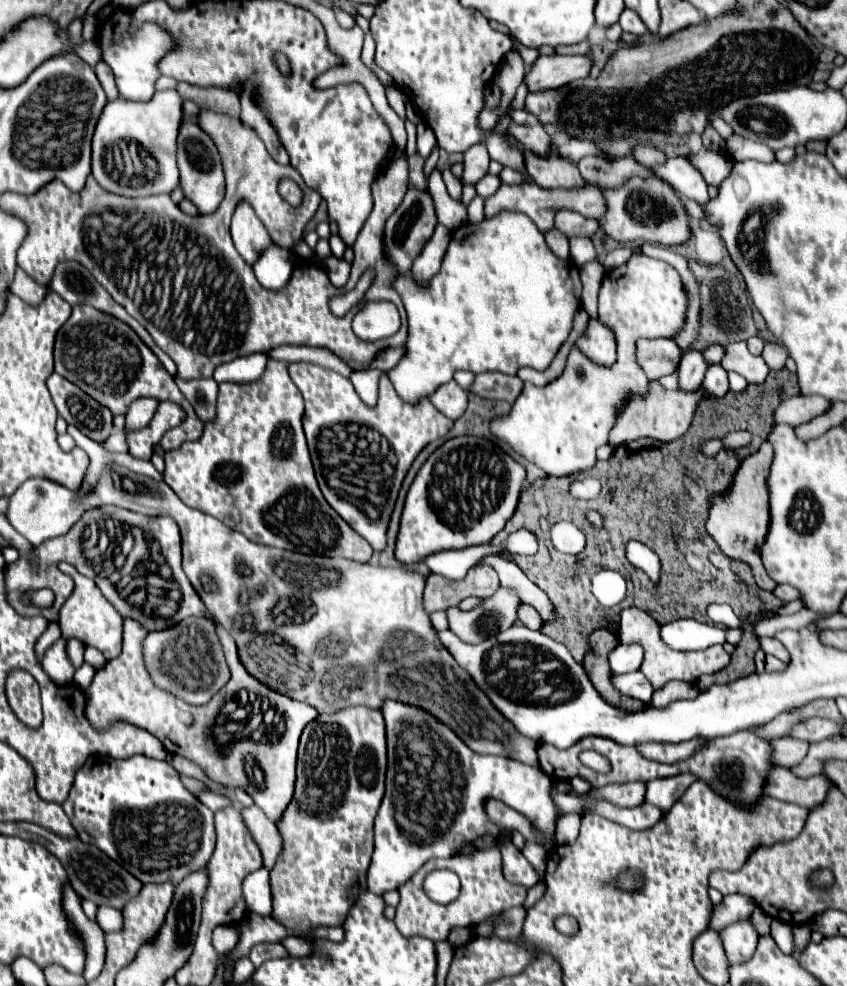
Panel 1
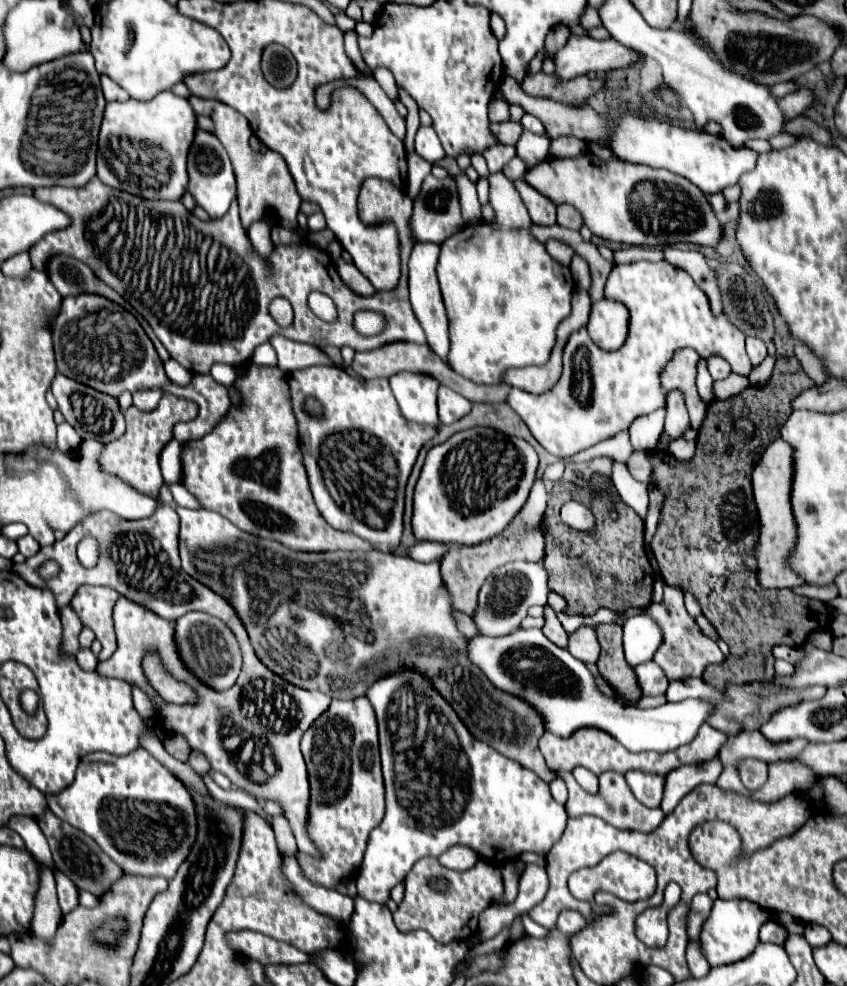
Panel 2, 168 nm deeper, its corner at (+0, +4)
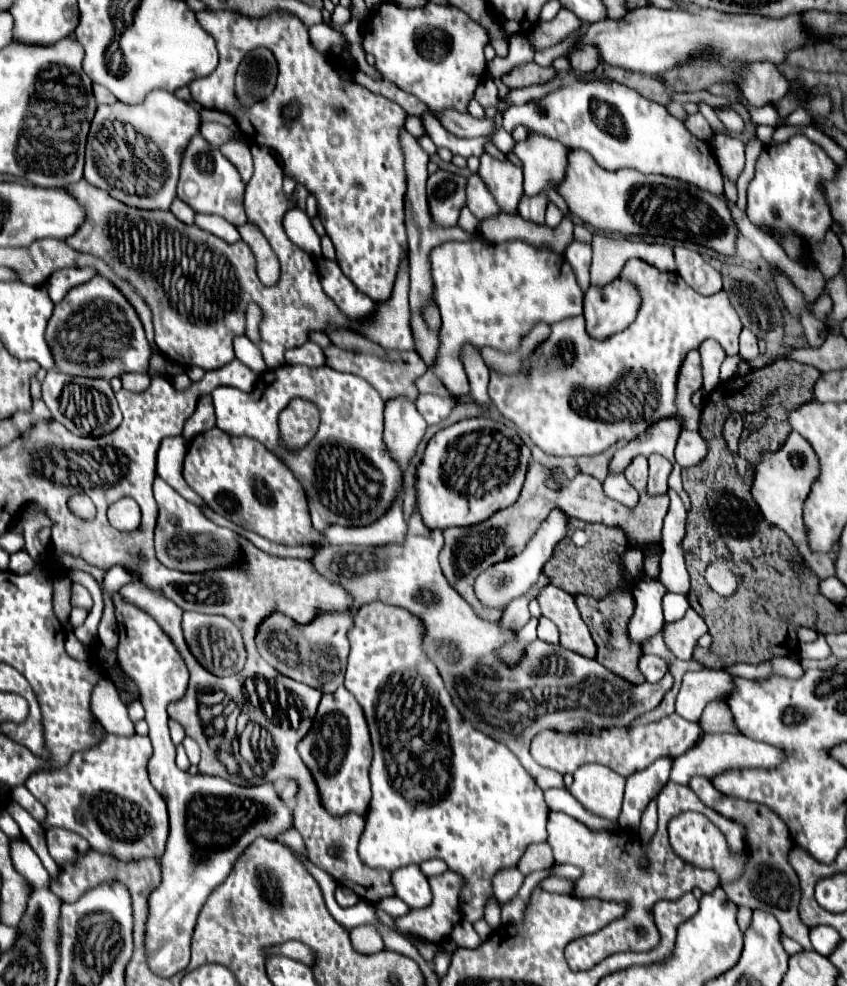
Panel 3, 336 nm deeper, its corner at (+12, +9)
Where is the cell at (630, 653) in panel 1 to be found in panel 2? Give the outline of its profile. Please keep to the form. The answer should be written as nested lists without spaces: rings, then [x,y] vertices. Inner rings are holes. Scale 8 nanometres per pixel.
[[[648,616],[628,618],[624,624],[624,654],[626,662],[634,668],[652,660],[662,642],[662,630]]]

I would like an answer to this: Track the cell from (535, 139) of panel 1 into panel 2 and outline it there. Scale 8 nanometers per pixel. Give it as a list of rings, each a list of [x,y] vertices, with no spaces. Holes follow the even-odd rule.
[[[512,120],[492,124],[492,134],[496,134],[496,140],[502,144],[516,144],[520,132],[522,132],[522,126],[518,122],[512,122]]]

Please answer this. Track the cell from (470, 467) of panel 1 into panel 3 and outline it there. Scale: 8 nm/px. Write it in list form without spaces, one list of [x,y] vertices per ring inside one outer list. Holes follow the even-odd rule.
[[[462,419],[450,427],[440,429],[426,445],[424,457],[416,467],[416,509],[428,529],[470,527],[488,519],[496,511],[510,507],[520,495],[524,475],[528,469],[530,449],[520,441],[518,433],[504,423],[490,419]]]

